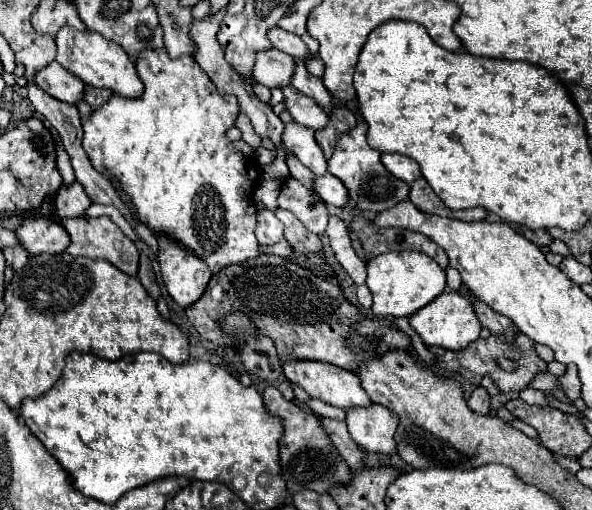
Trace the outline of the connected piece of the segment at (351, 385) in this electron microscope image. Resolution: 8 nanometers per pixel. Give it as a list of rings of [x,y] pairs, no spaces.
[[[288,361],[284,365],[284,375],[288,377],[290,383],[302,387],[310,397],[316,397],[316,399],[324,399],[326,403],[334,405],[334,407],[340,407],[340,409],[348,409],[348,407],[366,407],[370,405],[372,401],[368,399],[366,391],[362,389],[360,385],[360,379],[356,373],[348,371],[348,369],[342,369],[342,367],[336,367],[332,363],[322,363],[322,361]]]

